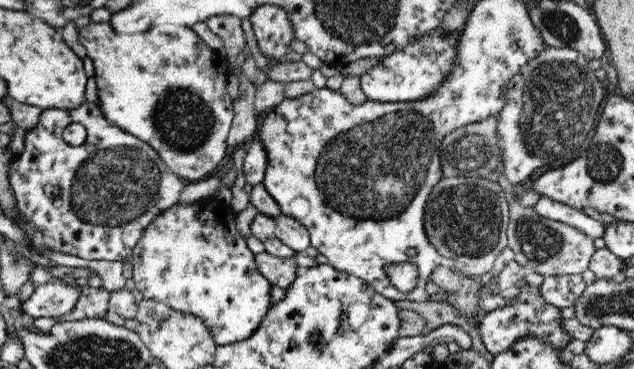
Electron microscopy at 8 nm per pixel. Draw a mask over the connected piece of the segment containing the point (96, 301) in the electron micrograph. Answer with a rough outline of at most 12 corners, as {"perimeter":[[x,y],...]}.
{"perimeter":[[79,281],[75,307],[57,322],[104,319],[110,292]]}

